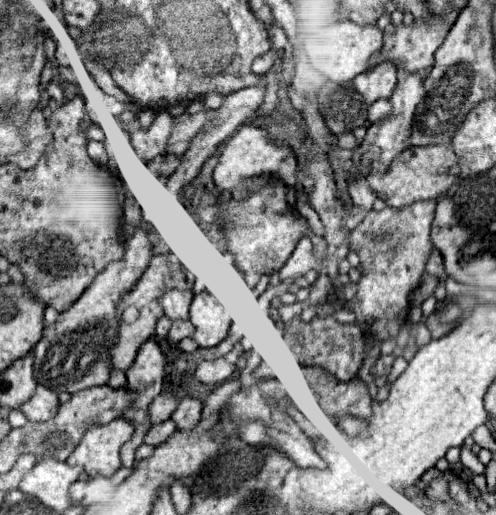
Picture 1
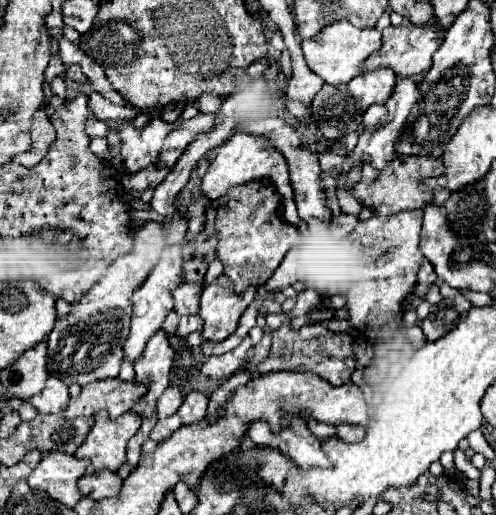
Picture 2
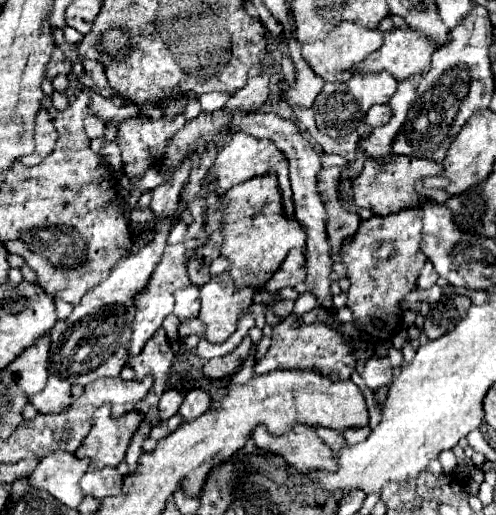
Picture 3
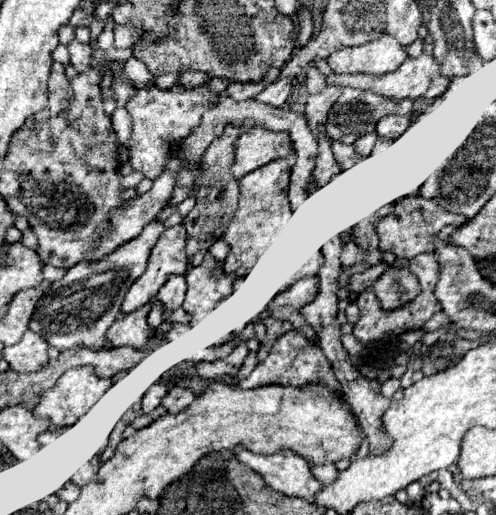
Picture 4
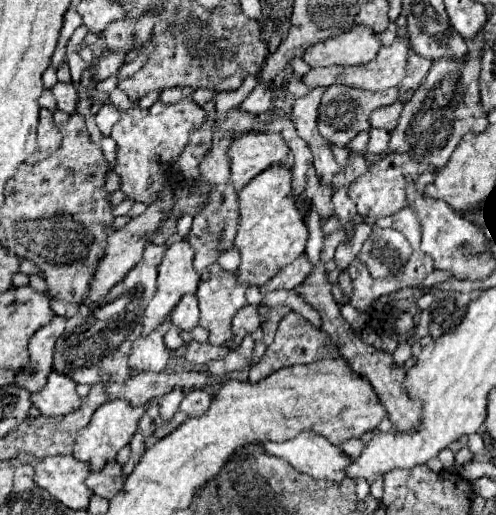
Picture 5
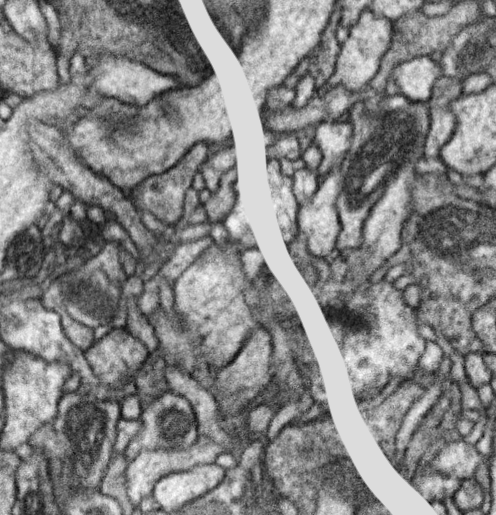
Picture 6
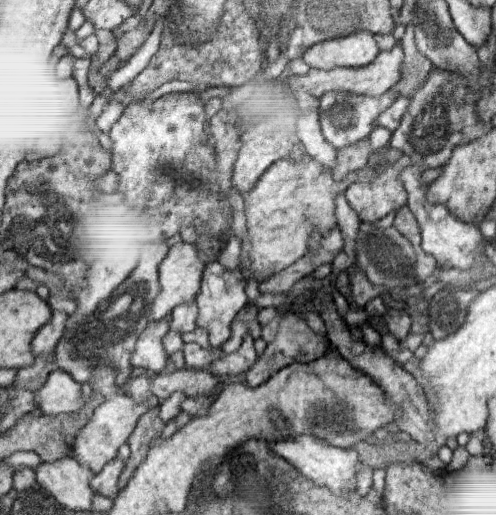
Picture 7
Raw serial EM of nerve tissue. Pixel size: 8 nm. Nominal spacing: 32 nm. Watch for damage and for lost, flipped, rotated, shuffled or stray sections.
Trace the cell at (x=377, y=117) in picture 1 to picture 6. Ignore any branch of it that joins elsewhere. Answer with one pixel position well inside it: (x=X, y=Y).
(x=126, y=429)

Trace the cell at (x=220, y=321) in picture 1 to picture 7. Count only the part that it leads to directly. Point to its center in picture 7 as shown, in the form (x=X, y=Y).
(x=222, y=298)

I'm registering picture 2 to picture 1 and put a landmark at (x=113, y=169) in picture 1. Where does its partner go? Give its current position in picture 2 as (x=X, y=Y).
(x=119, y=164)

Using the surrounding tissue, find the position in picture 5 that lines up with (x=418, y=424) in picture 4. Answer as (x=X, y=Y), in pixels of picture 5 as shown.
(x=438, y=390)

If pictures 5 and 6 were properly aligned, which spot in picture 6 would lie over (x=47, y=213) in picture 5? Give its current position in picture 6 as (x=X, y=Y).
(x=468, y=252)

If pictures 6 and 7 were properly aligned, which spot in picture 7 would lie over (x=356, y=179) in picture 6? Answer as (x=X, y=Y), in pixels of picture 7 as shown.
(x=133, y=310)

